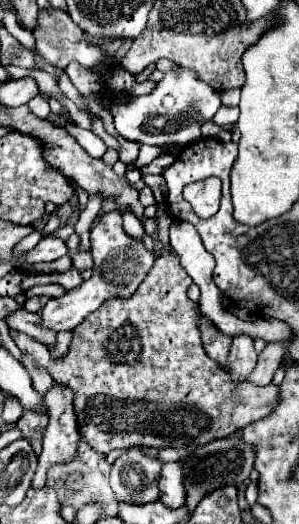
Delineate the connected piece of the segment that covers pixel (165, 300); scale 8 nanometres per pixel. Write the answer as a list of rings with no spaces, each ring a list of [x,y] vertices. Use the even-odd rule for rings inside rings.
[[[165,255],[165,257],[157,257],[151,271],[147,273],[145,281],[139,285],[139,289],[135,291],[133,297],[129,299],[107,299],[97,311],[93,311],[79,327],[73,329],[73,339],[69,345],[69,351],[57,359],[47,371],[49,375],[61,383],[63,387],[69,387],[75,393],[75,415],[77,415],[77,423],[79,423],[79,431],[85,439],[85,443],[99,451],[99,453],[109,453],[113,449],[127,449],[133,445],[147,445],[147,447],[183,447],[183,445],[205,445],[209,441],[213,441],[215,437],[219,439],[219,435],[223,435],[223,431],[231,431],[231,427],[247,427],[251,421],[263,419],[267,417],[277,405],[279,405],[279,387],[269,383],[265,387],[255,385],[255,383],[245,383],[243,387],[239,387],[239,391],[235,391],[235,387],[231,387],[231,379],[229,375],[221,369],[221,365],[217,361],[213,361],[203,343],[201,343],[201,335],[199,335],[199,327],[197,327],[197,303],[193,303],[187,297],[187,289],[191,285],[191,277],[187,275],[187,271],[183,271],[183,267],[179,265],[179,257],[177,255]]]

